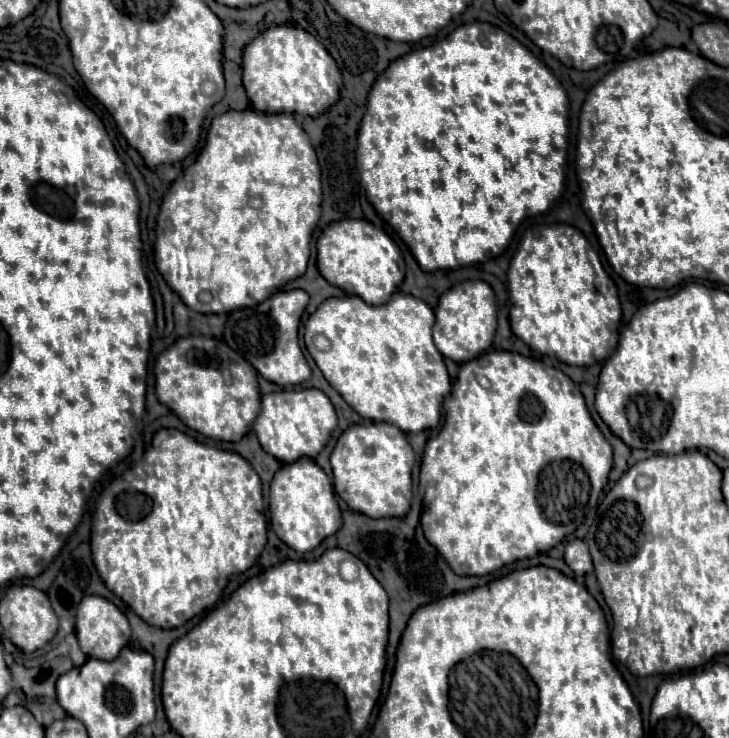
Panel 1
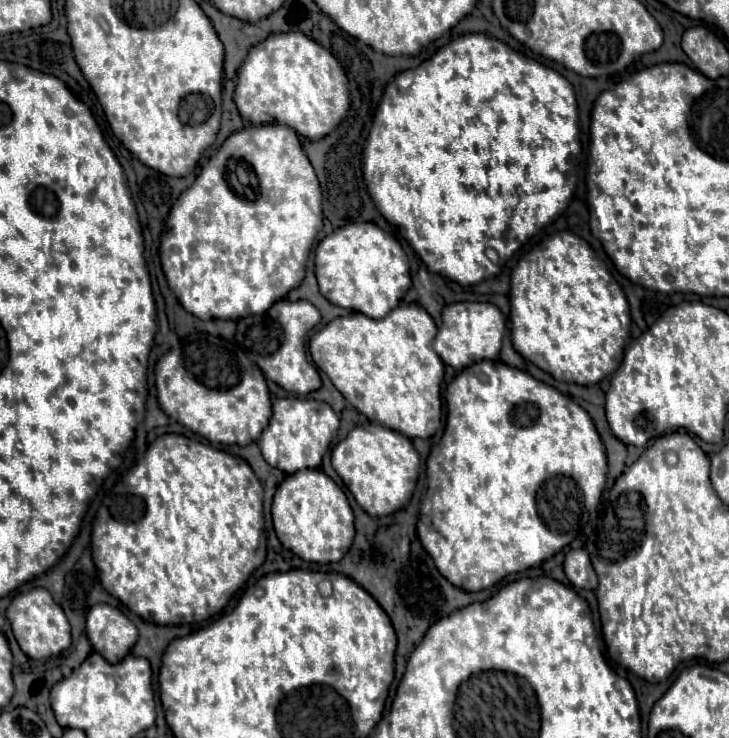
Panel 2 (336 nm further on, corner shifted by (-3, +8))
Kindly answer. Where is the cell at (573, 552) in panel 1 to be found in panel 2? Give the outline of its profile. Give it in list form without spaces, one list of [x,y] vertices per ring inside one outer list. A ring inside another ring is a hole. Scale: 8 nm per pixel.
[[[570,550],[564,558],[564,574],[576,588],[596,590],[598,576],[590,564],[586,550]]]

